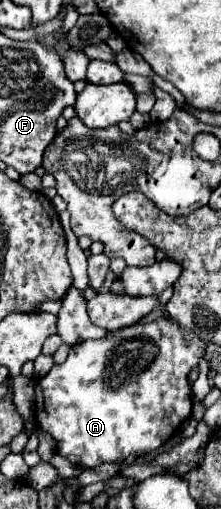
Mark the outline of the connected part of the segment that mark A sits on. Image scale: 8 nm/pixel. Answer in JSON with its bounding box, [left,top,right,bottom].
[37,317,205,467]

